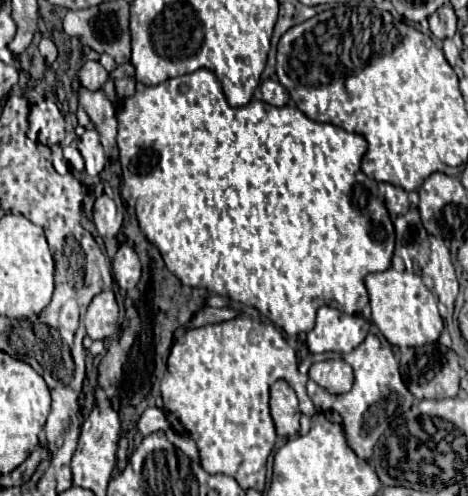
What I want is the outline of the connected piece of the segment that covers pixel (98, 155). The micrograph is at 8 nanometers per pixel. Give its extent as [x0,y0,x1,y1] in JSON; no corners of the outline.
[75,129,108,177]

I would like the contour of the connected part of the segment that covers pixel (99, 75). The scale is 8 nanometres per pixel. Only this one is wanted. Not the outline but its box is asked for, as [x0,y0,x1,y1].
[79,61,109,91]

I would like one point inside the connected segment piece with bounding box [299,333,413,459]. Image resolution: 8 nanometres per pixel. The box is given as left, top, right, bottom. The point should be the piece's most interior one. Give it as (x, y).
(378, 392)

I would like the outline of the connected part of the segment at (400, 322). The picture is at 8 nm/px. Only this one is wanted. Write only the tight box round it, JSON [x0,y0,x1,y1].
[365,267,443,347]

